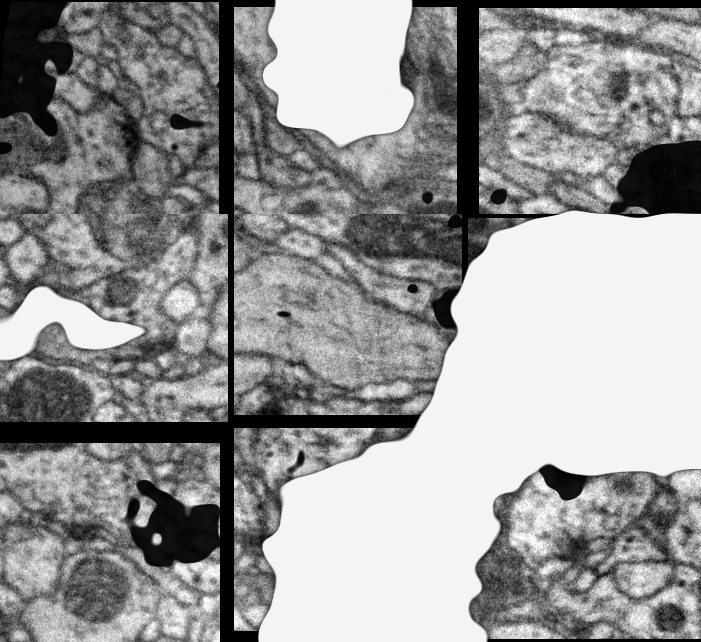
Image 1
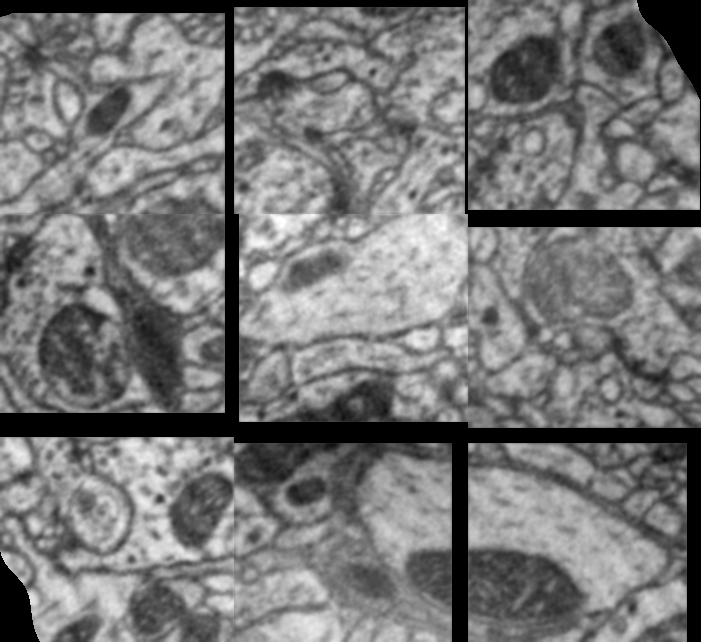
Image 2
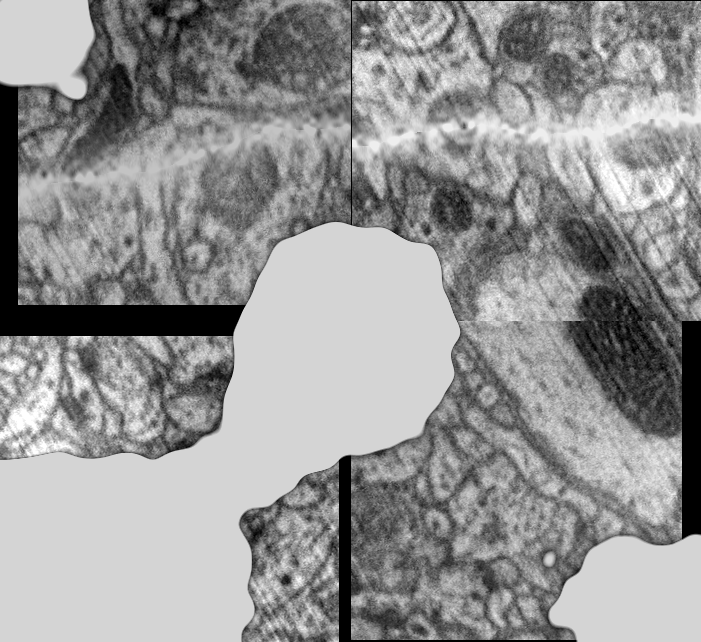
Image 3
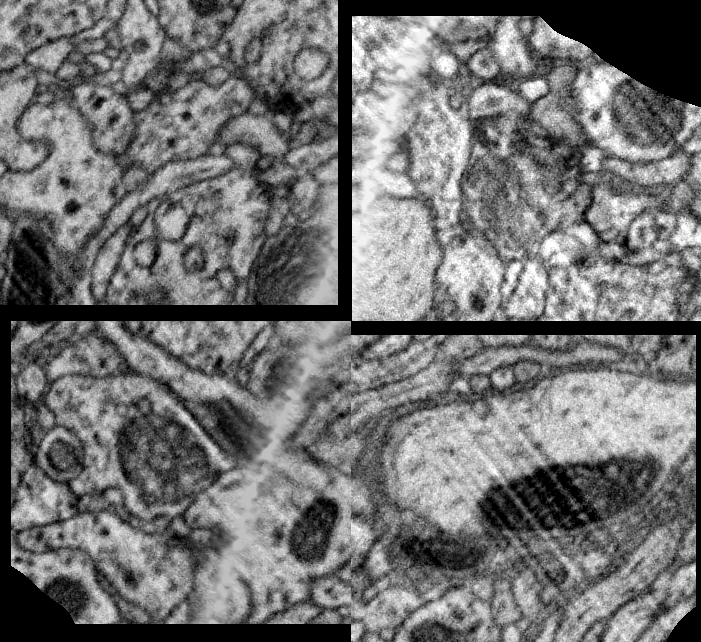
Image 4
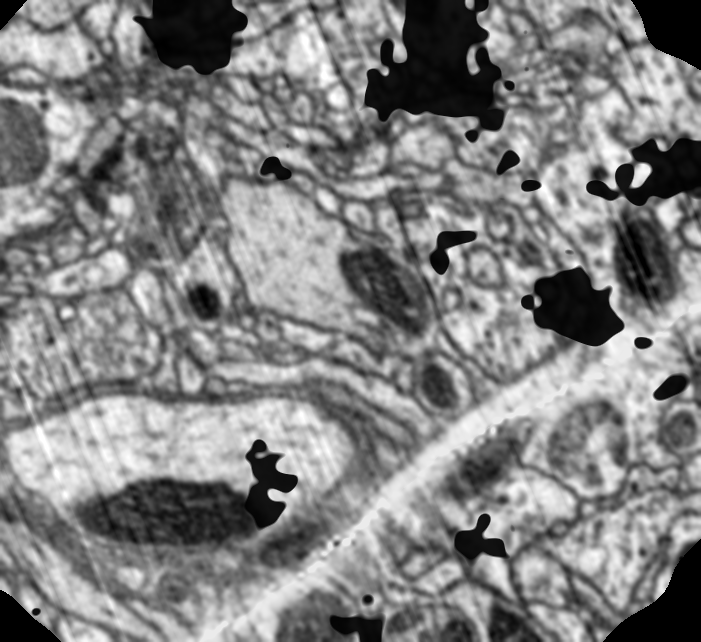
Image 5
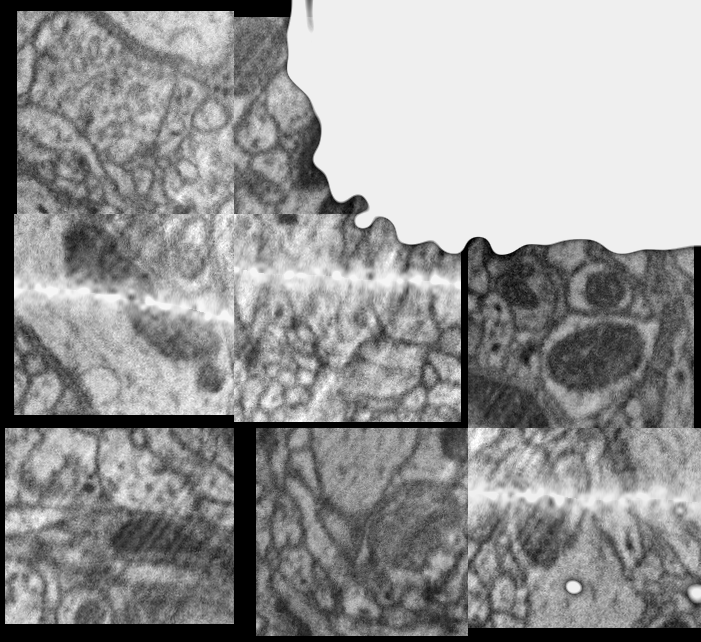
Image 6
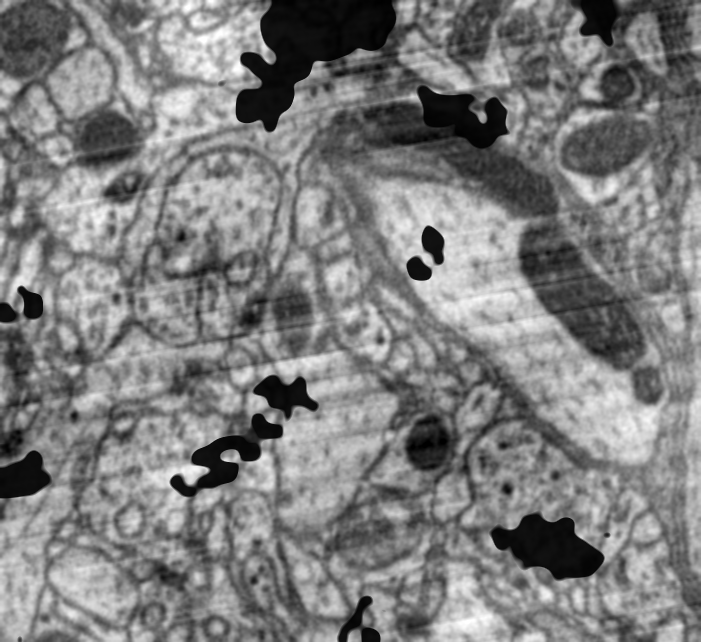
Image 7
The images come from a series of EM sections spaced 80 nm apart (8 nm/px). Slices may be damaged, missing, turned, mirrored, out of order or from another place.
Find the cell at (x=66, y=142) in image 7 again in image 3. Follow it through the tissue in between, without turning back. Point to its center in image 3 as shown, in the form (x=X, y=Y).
(x=47, y=145)

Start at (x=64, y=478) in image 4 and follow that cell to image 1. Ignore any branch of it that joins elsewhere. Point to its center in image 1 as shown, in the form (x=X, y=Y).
(x=630, y=544)

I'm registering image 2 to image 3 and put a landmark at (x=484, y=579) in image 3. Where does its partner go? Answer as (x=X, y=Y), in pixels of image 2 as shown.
(x=647, y=367)

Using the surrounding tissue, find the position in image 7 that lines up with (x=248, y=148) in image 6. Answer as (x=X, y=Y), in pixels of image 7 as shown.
(x=29, y=133)

